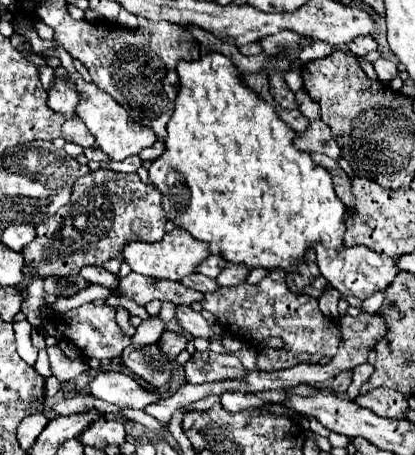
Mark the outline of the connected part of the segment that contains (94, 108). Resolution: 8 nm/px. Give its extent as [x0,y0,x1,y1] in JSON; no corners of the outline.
[64,73,158,161]

